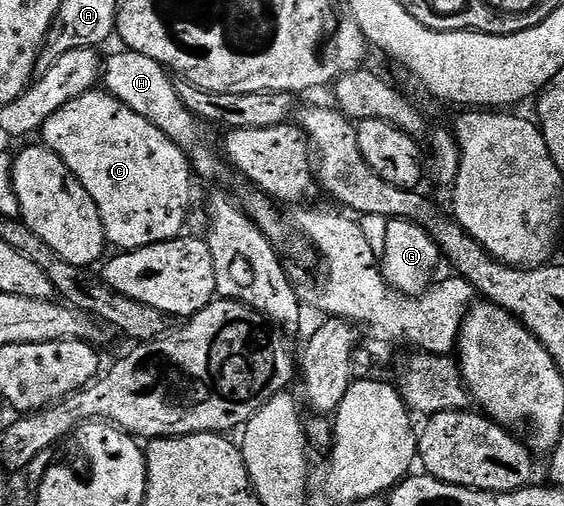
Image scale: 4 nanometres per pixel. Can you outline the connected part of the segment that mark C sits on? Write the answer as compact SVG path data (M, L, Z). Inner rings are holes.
M94 89L88 91L83 97L75 97L75 101L63 105L63 109L59 109L51 117L47 117L45 126L41 128L39 135L40 138L45 138L42 139L44 146L48 147L50 151L54 151L62 159L70 173L81 182L83 189L87 189L87 193L95 201L95 205L101 214L101 220L105 225L106 238L112 246L114 243L117 249L121 251L134 251L135 249L143 249L147 245L155 245L159 241L176 239L186 230L185 222L189 219L189 202L193 199L193 181L195 182L195 174L190 166L189 157L183 148L164 135L151 121L146 117L141 117L139 113L133 112L127 104L109 94L107 90Z

